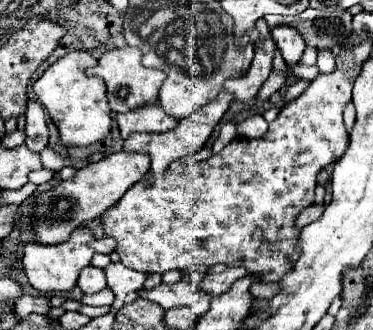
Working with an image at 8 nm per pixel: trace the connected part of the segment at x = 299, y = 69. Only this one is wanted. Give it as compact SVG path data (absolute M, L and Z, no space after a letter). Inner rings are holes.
M295 64L291 68L291 74L295 74L297 78L303 78L303 80L315 80L319 76L319 70L317 66L305 66L305 64Z

